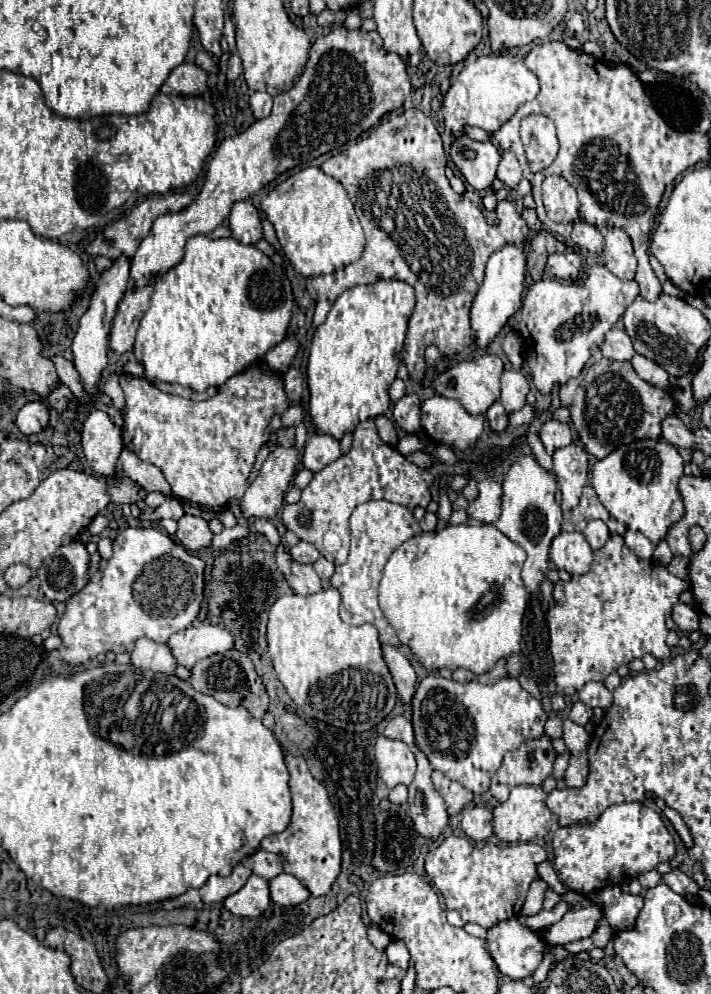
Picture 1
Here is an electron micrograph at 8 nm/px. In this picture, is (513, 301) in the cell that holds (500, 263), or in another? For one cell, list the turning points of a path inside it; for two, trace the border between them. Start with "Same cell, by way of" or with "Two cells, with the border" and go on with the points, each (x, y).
Same cell, by way of (499, 281)

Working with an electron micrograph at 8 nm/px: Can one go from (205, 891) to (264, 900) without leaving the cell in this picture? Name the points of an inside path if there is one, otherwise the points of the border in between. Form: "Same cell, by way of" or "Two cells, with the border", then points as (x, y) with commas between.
Two cells, with the border (222, 904), (228, 896), (238, 892), (253, 873)

